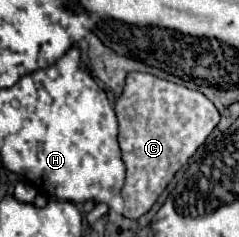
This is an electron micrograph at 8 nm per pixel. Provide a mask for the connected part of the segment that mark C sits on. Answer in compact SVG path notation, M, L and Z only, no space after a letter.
M149 73L127 75L125 89L115 101L115 113L119 119L123 163L127 165L127 177L121 189L125 199L123 215L139 219L155 205L175 173L205 143L219 123L219 113L201 91L193 91L183 83L177 84Z

